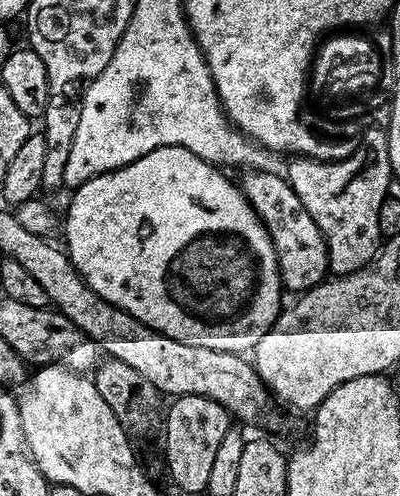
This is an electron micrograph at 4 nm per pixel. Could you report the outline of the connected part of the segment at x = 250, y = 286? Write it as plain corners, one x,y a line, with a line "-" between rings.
160,147
156,151
148,151
140,159
128,163
124,167
114,169
110,173
102,173
98,177
88,179
79,189
73,190
70,206
66,209
66,221
64,217
64,229
66,225
66,245
65,252
68,254
74,269
108,303
128,311
140,323
144,323
148,328
156,333
163,333
165,337
176,339
180,343
188,343
192,347
212,347
212,351
228,351
229,353
245,354
253,350
264,334
276,323
278,314
284,308
282,293
284,286
280,267
278,266
278,256
276,247
268,235
265,225
263,225
258,212
250,205
250,200
242,194
241,188
234,185
225,177
223,170
217,165
210,165
200,155
192,155
184,147

